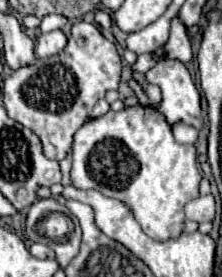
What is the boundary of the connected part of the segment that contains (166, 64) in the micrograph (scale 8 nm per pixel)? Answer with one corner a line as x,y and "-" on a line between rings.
159,58
157,66
147,72
147,82
161,88
163,98
157,110
163,112
171,126
183,122
197,130
203,128
201,96
183,62

